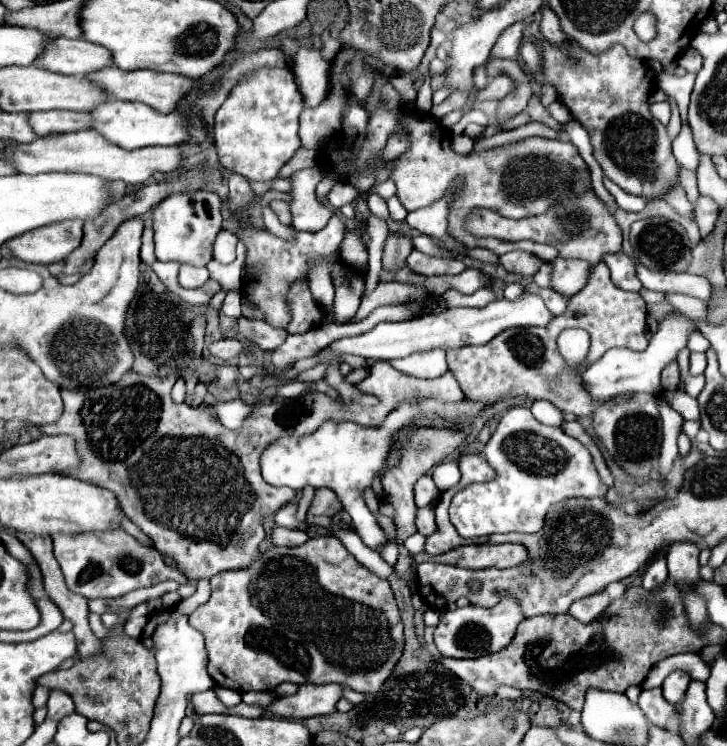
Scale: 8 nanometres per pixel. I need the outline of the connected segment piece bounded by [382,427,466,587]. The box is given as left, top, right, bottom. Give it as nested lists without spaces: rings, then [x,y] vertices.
[[[414,427],[404,443],[402,451],[402,459],[400,465],[396,465],[394,469],[390,469],[388,473],[382,475],[382,485],[384,485],[384,499],[394,507],[394,525],[396,525],[396,545],[400,549],[400,557],[398,563],[394,565],[396,573],[406,579],[408,587],[416,587],[414,581],[414,561],[412,555],[408,553],[408,549],[404,547],[404,539],[416,533],[416,505],[414,505],[414,485],[420,477],[424,477],[432,467],[436,467],[438,463],[442,463],[444,457],[448,457],[450,453],[454,453],[454,449],[458,449],[466,439],[466,433],[458,431],[458,429],[432,429],[432,427]]]

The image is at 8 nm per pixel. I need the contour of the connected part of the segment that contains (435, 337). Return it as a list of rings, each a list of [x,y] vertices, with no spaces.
[[[524,293],[522,299],[518,301],[492,301],[482,309],[472,309],[472,307],[458,307],[458,309],[446,309],[436,315],[420,315],[408,321],[388,321],[388,323],[378,323],[372,331],[348,339],[338,339],[330,343],[326,349],[330,349],[334,355],[360,355],[368,361],[392,361],[400,357],[408,357],[412,353],[422,353],[422,351],[432,351],[432,349],[458,349],[466,345],[484,345],[504,329],[512,327],[542,327],[552,321],[552,313],[546,309],[544,301],[538,295]]]

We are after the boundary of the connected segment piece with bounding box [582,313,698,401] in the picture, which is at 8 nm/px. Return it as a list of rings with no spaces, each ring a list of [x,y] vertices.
[[[672,313],[666,319],[658,321],[658,331],[652,335],[650,345],[646,351],[638,353],[638,351],[628,351],[628,349],[610,349],[604,353],[602,359],[598,359],[596,363],[592,363],[590,367],[586,367],[586,371],[582,373],[584,377],[584,387],[586,391],[600,401],[612,399],[614,395],[632,391],[644,391],[644,393],[658,393],[662,389],[660,385],[660,373],[662,369],[676,361],[680,349],[686,347],[688,343],[688,333],[696,331],[698,325],[694,321],[690,321],[688,317],[684,317],[682,313]]]

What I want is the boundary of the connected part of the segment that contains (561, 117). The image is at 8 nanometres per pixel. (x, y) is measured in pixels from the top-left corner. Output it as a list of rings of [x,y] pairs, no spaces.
[[[560,101],[552,103],[552,105],[548,107],[548,111],[550,111],[550,115],[552,115],[558,123],[568,123],[568,121],[572,121],[572,115],[568,113],[568,109],[566,109]]]

